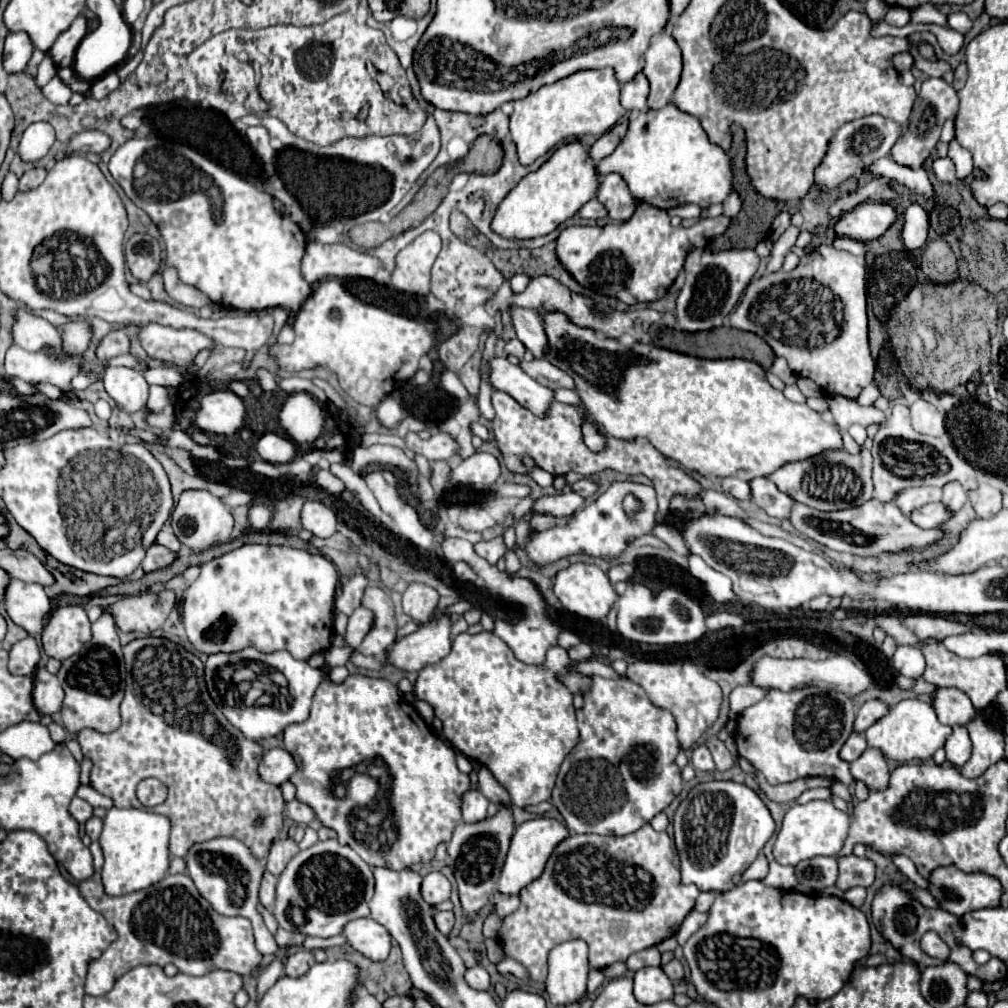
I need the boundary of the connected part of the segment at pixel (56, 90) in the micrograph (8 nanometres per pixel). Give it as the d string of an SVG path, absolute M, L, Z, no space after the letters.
M52 77L50 83L46 87L42 87L42 95L48 101L52 101L54 105L66 105L68 99L70 99L70 95L72 95L72 91L58 77Z

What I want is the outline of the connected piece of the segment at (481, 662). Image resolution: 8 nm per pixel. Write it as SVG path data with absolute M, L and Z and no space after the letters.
M482 631L478 635L462 633L454 637L452 651L436 665L426 665L418 673L414 693L418 699L434 707L436 717L444 723L442 733L454 749L486 765L498 783L510 793L512 805L528 807L550 801L552 787L564 757L578 743L578 727L574 717L572 693L558 681L560 673L570 671L572 659L566 649L554 645L546 653L544 665L526 665L514 657L510 647L494 633Z

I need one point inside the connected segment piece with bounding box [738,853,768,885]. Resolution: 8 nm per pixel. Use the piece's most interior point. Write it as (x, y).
(758, 870)

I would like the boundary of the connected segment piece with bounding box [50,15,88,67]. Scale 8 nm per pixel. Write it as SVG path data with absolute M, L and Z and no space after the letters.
M78 15L76 21L72 23L72 27L68 31L64 31L56 39L56 43L50 49L50 57L52 57L52 61L54 61L56 67L72 67L76 47L82 41L82 37L86 35L86 31L88 31L86 17L84 15Z

